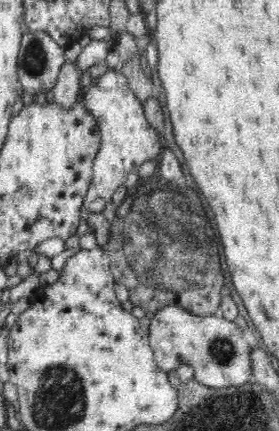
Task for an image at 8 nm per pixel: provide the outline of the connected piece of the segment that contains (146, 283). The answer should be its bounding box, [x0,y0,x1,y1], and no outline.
[110,177,226,316]

